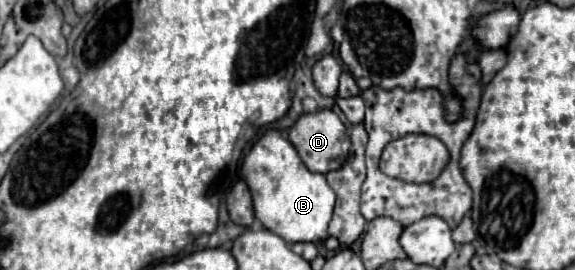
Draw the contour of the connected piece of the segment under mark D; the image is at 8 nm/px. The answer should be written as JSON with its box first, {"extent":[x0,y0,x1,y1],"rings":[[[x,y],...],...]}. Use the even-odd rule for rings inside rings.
{"extent":[289,110,349,174],"rings":[[[319,110],[315,114],[303,114],[293,128],[289,130],[289,142],[295,146],[299,158],[303,160],[303,164],[311,170],[311,172],[319,172],[319,174],[327,174],[331,170],[337,170],[345,164],[347,154],[349,154],[349,134],[345,124],[339,120],[339,116],[333,110]]]}

